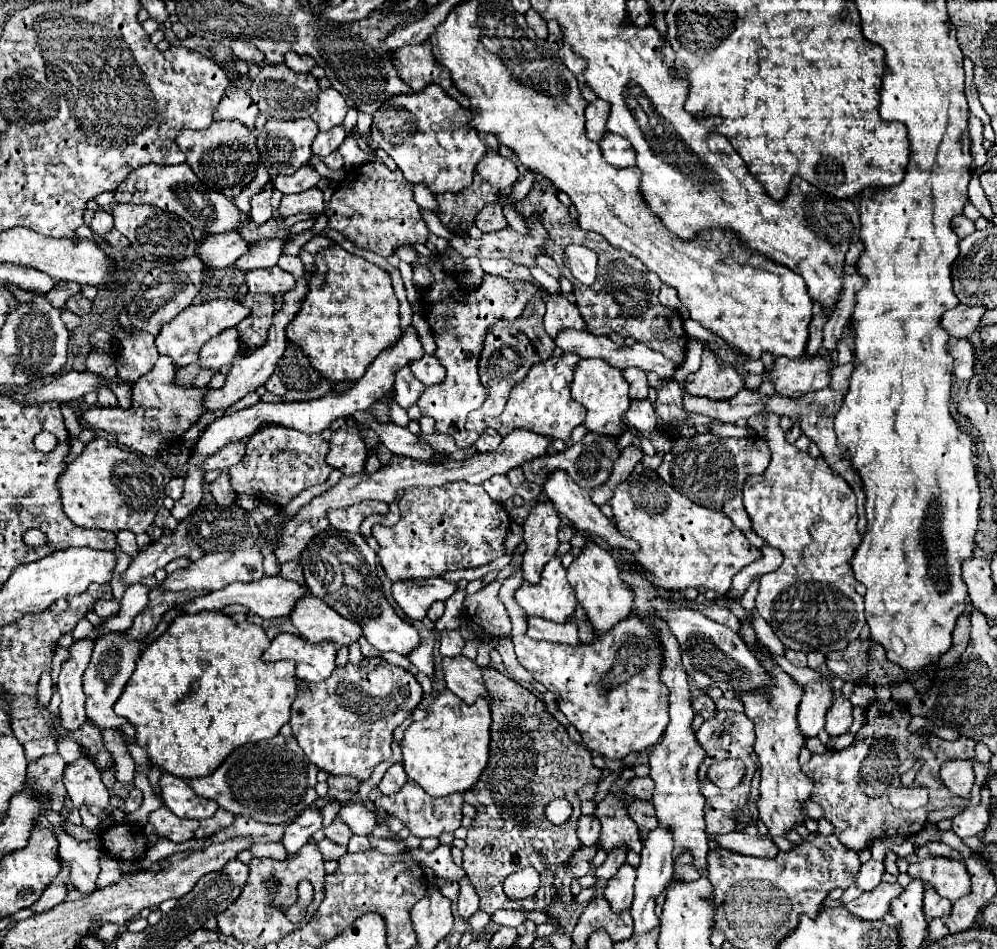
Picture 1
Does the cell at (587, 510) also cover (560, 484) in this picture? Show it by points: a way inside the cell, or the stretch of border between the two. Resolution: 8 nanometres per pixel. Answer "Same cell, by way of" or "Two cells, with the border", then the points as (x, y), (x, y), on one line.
Same cell, by way of (583, 506)

